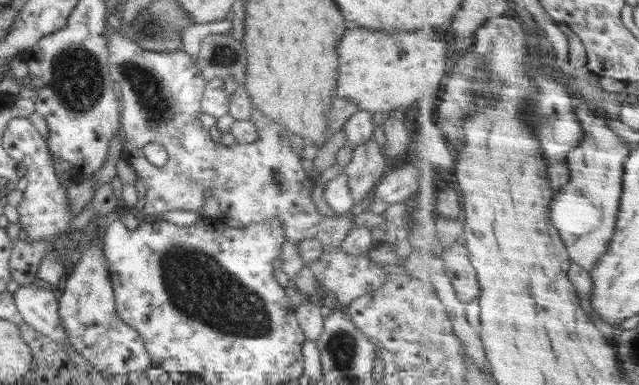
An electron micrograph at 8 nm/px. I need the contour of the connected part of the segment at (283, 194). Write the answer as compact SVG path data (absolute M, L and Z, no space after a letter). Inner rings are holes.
M108 29L107 38L109 68L111 78L117 86L117 93L121 104L121 134L123 136L123 149L129 153L129 161L133 169L141 177L146 193L143 213L162 220L164 213L169 211L201 211L205 198L205 191L211 189L213 196L217 197L219 208L224 219L237 220L243 225L268 224L271 219L277 218L283 222L283 231L287 240L300 242L312 237L318 239L323 245L323 253L318 260L305 263L316 277L321 286L325 286L337 296L341 303L351 303L369 291L376 290L386 280L389 269L377 266L371 257L357 257L348 255L342 248L349 230L353 227L353 220L349 215L341 214L339 217L327 217L318 211L311 199L314 188L314 179L306 173L306 163L293 152L290 143L291 134L283 127L267 118L257 109L253 110L251 119L257 128L258 141L251 145L232 145L225 147L218 143L218 139L211 139L209 130L205 130L199 115L201 112L201 99L207 81L197 68L195 60L183 48L170 52L154 52L142 48L138 43L123 35L123 31L116 32ZM148 143L158 143L167 152L167 163L162 167L151 164L143 148Z

